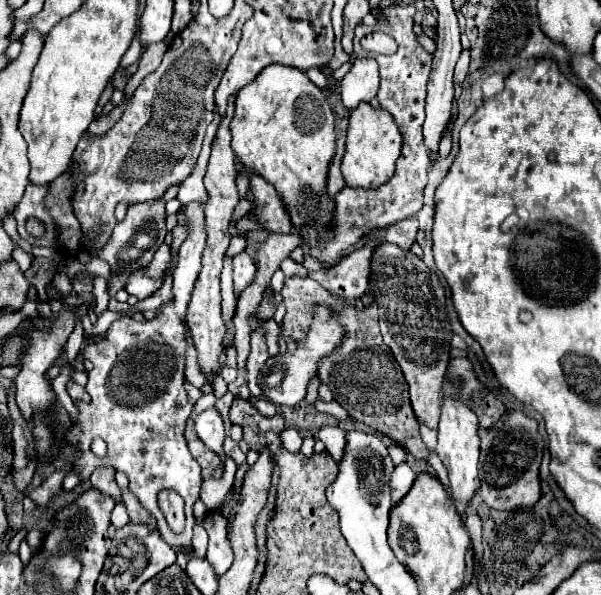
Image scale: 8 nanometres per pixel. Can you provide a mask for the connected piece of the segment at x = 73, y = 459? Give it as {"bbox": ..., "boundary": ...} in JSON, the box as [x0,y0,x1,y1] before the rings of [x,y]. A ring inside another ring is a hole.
{"bbox":[52,201,206,547],"boundary":[[[194,201],[188,203],[186,217],[190,221],[190,231],[188,239],[182,243],[178,251],[178,265],[174,269],[174,285],[172,285],[172,301],[164,303],[158,307],[158,315],[154,319],[142,319],[136,321],[132,317],[120,317],[112,321],[110,329],[100,335],[98,339],[90,339],[82,347],[82,357],[90,359],[94,363],[94,369],[88,371],[88,383],[86,391],[90,393],[92,401],[82,403],[76,401],[78,417],[72,423],[72,427],[66,431],[62,443],[58,445],[56,455],[52,457],[52,465],[56,471],[68,469],[68,473],[76,473],[80,481],[88,481],[92,471],[98,467],[112,467],[116,471],[126,473],[130,479],[130,491],[138,497],[142,507],[156,517],[158,521],[158,531],[162,539],[170,547],[190,547],[192,543],[192,529],[196,525],[194,515],[192,515],[192,505],[200,497],[200,485],[202,485],[202,475],[200,475],[200,465],[198,461],[188,453],[188,443],[184,441],[184,427],[192,411],[192,403],[188,401],[188,395],[184,391],[184,371],[186,371],[186,353],[188,353],[188,341],[186,341],[186,311],[188,311],[188,301],[192,297],[192,289],[196,285],[196,277],[200,273],[200,255],[206,243],[206,233],[204,233],[204,205]],[[94,437],[102,437],[108,445],[108,453],[104,459],[98,459],[90,451],[90,443]],[[164,489],[174,489],[186,503],[186,529],[184,533],[176,535],[170,531],[166,525],[166,519],[158,507],[158,493]]]}

